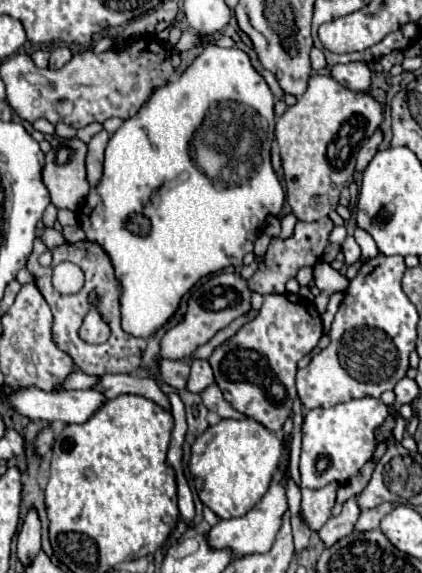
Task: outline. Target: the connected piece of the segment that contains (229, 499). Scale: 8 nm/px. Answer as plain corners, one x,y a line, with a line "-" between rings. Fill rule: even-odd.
222,419
218,425
208,427
194,441
188,465
198,497
220,519
246,515
266,493
278,469
282,447
282,439
254,419

